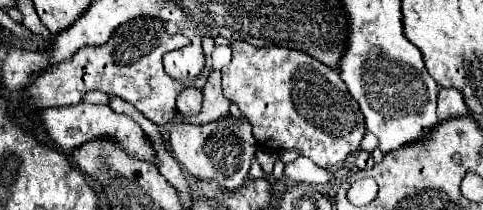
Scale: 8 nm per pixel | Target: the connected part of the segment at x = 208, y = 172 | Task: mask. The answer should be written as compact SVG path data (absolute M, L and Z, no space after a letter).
M231 112L203 126L193 126L183 122L173 124L169 130L169 142L185 174L195 178L217 180L227 190L235 190L245 182L251 168L251 160L257 152L257 140L251 132L251 122L245 116L237 118Z

